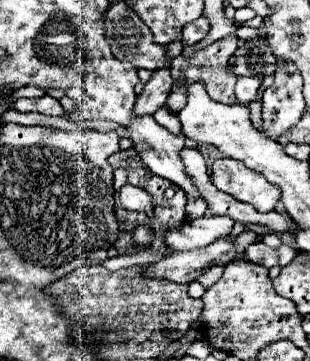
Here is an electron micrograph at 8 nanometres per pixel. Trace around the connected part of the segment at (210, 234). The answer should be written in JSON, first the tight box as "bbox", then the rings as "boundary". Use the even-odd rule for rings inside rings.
{"bbox":[165,217,231,251],"boundary":[[[201,217],[195,221],[185,221],[181,227],[165,231],[165,245],[173,251],[191,251],[201,249],[219,239],[221,235],[231,233],[231,219],[229,217]]]}

